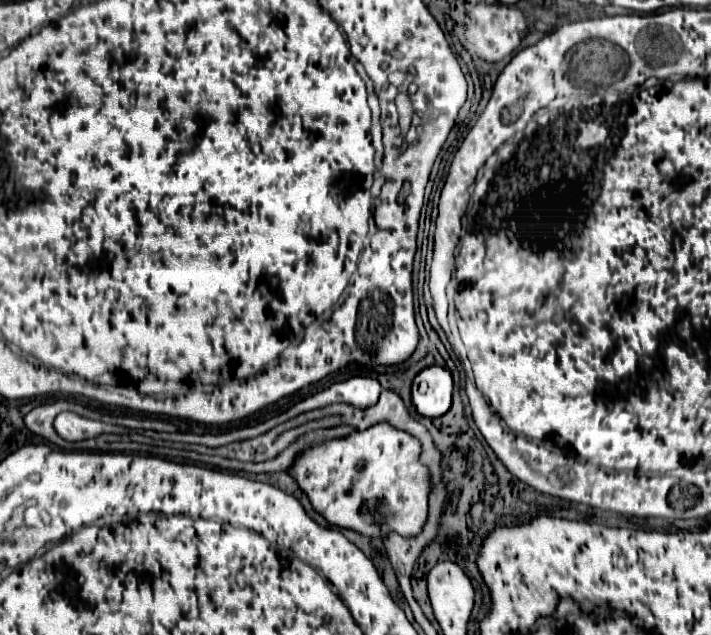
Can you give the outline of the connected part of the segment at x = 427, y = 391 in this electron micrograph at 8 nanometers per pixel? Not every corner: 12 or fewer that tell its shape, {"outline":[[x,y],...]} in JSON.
{"outline":[[430,366],[412,382],[420,416],[438,418],[452,404],[452,376]]}

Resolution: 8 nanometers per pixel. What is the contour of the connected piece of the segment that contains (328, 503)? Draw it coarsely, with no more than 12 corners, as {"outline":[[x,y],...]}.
{"outline":[[378,424],[296,458],[332,526],[416,536],[420,442]]}

